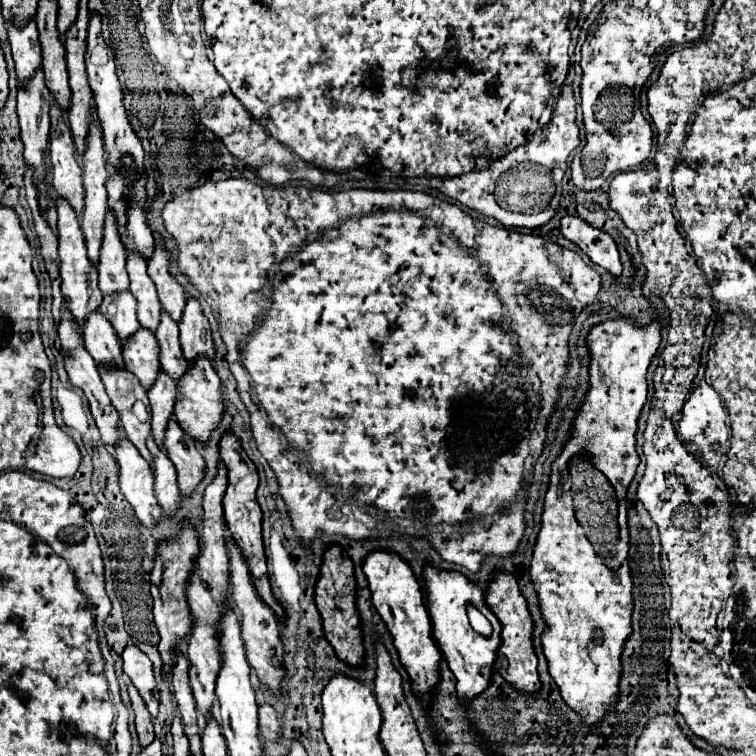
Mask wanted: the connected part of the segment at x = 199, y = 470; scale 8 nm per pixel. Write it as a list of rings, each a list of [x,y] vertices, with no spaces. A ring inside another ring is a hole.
[[[174,419],[168,425],[164,445],[166,445],[170,461],[174,463],[176,471],[178,471],[180,493],[184,497],[190,497],[194,493],[194,489],[198,487],[198,483],[204,479],[206,463],[200,457],[200,453],[196,451],[194,441],[186,433],[182,433],[182,429],[176,425]]]

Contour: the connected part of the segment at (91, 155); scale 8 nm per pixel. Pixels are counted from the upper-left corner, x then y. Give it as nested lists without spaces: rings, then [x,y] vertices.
[[[94,121],[90,127],[86,153],[82,157],[84,161],[84,189],[86,189],[86,205],[82,211],[82,233],[86,237],[88,245],[88,259],[96,265],[100,257],[100,245],[102,245],[102,227],[106,217],[106,181],[108,181],[108,169],[104,159],[104,143],[102,143],[102,131],[100,123]]]

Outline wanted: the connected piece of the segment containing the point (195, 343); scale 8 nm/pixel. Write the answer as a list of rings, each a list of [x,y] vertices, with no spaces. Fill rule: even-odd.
[[[188,299],[184,307],[184,315],[180,321],[180,343],[186,361],[196,361],[196,357],[214,359],[214,343],[210,337],[210,325],[202,315],[200,303],[196,299]]]

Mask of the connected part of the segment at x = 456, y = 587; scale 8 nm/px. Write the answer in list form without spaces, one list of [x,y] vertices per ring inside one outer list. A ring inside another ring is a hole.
[[[432,565],[424,567],[424,583],[428,589],[428,605],[430,605],[430,617],[432,617],[432,629],[434,629],[434,639],[438,647],[442,649],[454,677],[458,679],[456,683],[456,693],[460,697],[460,703],[466,707],[474,697],[486,691],[490,685],[492,673],[494,673],[494,663],[496,663],[496,649],[500,647],[500,621],[496,619],[494,613],[486,607],[484,593],[480,591],[478,585],[470,583],[462,573],[456,571],[440,571],[434,569]],[[468,605],[474,605],[480,613],[484,613],[490,623],[492,623],[492,635],[486,639],[478,635],[470,621],[468,621]]]

